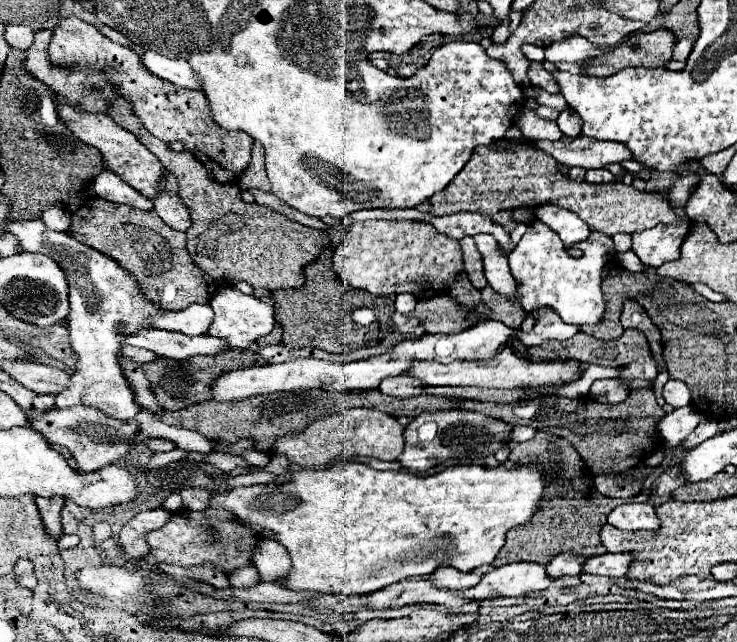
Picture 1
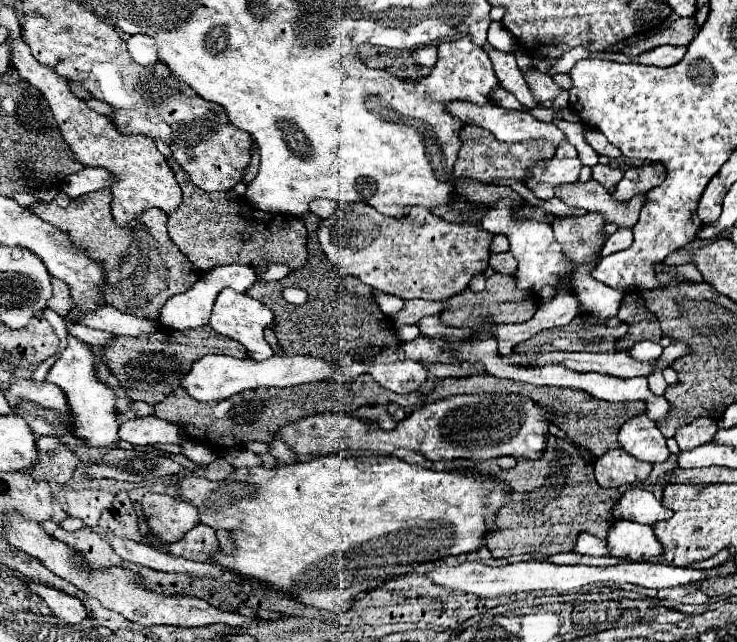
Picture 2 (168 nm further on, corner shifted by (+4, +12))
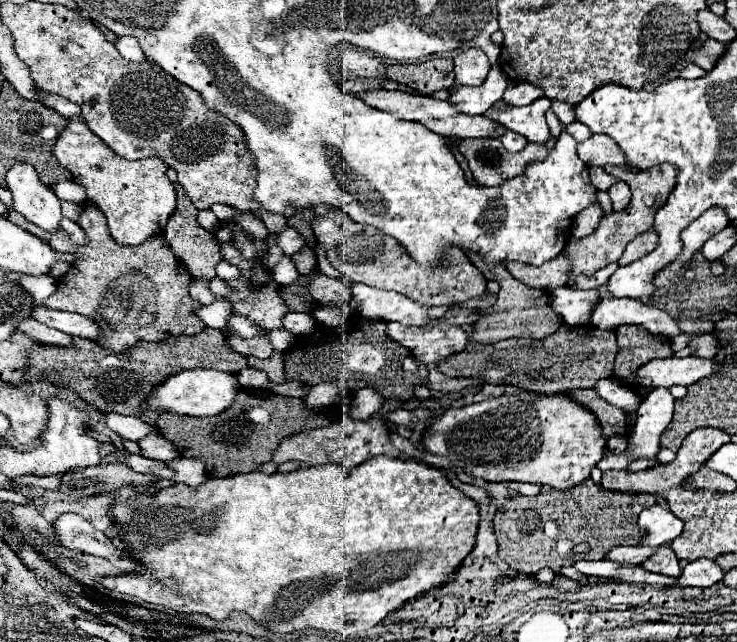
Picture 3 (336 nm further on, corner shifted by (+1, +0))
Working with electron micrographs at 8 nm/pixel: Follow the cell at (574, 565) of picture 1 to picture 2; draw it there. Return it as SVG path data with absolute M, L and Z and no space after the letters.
M581 534L573 552L579 552L579 554L589 554L589 556L605 556L607 554L607 542L605 540L599 540L591 534Z

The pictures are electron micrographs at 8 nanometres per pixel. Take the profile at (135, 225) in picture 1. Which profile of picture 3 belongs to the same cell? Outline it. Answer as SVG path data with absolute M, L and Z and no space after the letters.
M86 204L78 218L78 226L88 236L86 246L72 244L62 228L56 234L46 234L42 228L30 224L12 210L8 212L8 220L34 236L42 232L42 240L54 250L78 254L78 260L58 280L56 292L44 300L44 306L78 312L94 320L98 328L102 328L102 336L98 336L96 342L108 350L128 352L128 348L142 340L158 342L166 340L168 336L194 334L204 328L202 320L192 314L200 304L188 294L190 274L186 270L178 270L178 260L174 258L172 250L164 246L162 236L154 236L152 240L146 240L134 248L114 244L112 236L108 234L106 216L102 216L94 204Z

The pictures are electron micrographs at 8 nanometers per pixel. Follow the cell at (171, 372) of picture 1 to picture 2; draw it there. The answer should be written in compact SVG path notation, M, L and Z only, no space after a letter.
M205 324L183 332L161 328L155 336L117 336L113 344L105 346L103 360L119 378L119 384L127 388L131 400L141 400L155 406L181 386L181 380L191 370L191 364L205 354L229 354L235 358L245 358L247 350L233 338L215 334L213 328Z

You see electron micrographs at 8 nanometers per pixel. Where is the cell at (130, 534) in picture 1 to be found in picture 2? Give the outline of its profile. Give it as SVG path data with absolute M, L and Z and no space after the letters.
M145 494L141 508L143 522L147 524L147 536L165 544L181 540L185 532L199 524L197 508L175 496Z

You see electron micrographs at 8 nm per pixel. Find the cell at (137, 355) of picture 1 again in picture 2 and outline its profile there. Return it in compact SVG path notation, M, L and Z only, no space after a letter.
M71 326L69 332L73 336L77 336L79 340L91 344L91 346L107 346L111 342L115 342L115 336L109 334L109 332L103 332L103 330L91 330L87 326Z

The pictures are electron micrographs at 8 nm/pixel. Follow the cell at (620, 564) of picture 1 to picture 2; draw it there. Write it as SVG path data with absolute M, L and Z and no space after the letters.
M617 520L607 534L609 554L621 560L649 560L663 552L653 528L631 520Z

